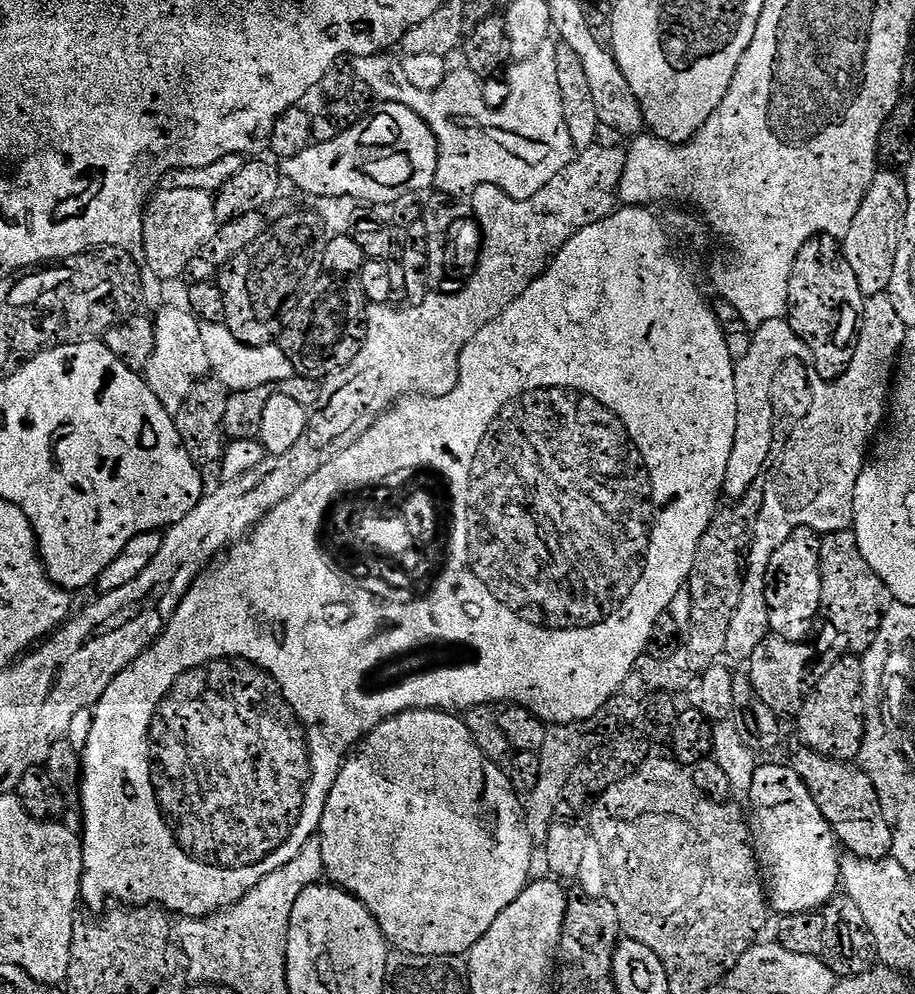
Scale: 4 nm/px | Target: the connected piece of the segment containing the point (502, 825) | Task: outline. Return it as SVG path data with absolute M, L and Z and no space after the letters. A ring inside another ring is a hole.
M413 708L410 712L399 712L369 732L355 755L345 761L340 777L328 796L324 821L320 824L319 835L324 836L322 851L327 879L335 887L357 896L376 915L376 921L389 941L408 952L409 957L464 956L471 953L472 947L492 929L498 917L523 894L534 872L532 836L528 832L525 813L522 811L521 797L509 773L504 768L500 769L501 765L480 747L467 723L456 716L459 715L448 710Z

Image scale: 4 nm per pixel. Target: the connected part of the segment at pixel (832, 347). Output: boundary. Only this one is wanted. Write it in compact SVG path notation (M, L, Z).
M816 236L802 246L790 290L790 323L797 334L811 341L821 354L831 359L833 369L843 369L851 364L854 345L862 327L866 297L837 237Z

